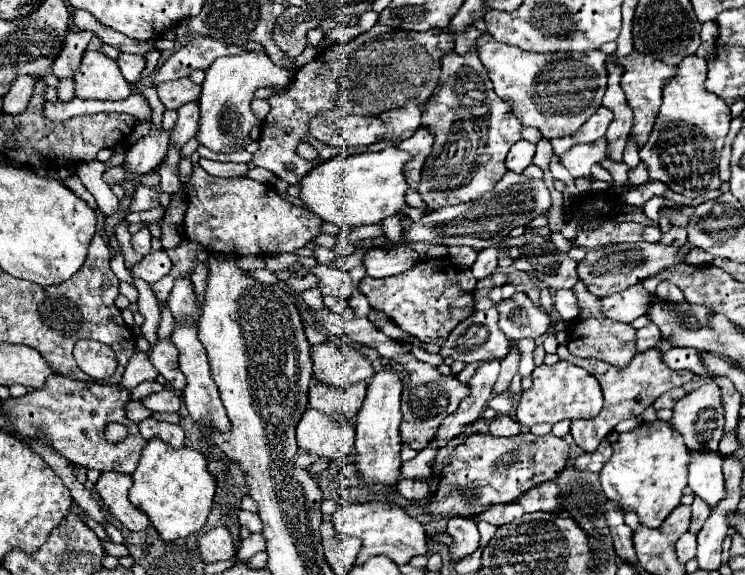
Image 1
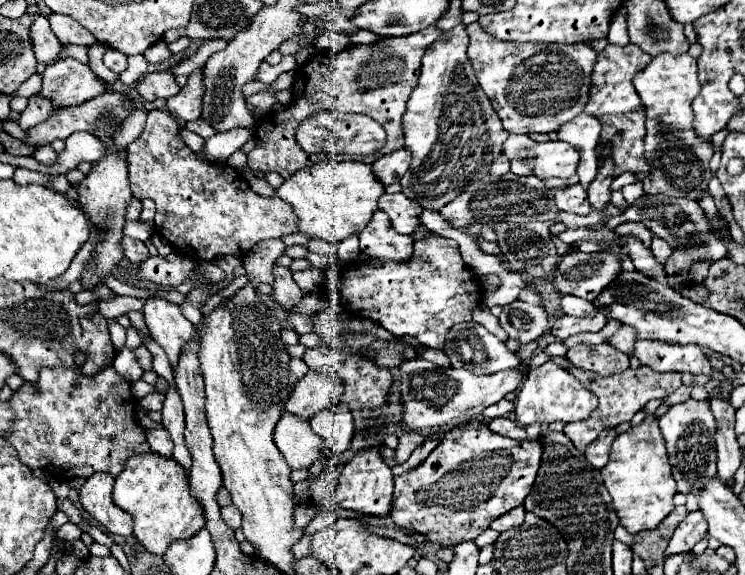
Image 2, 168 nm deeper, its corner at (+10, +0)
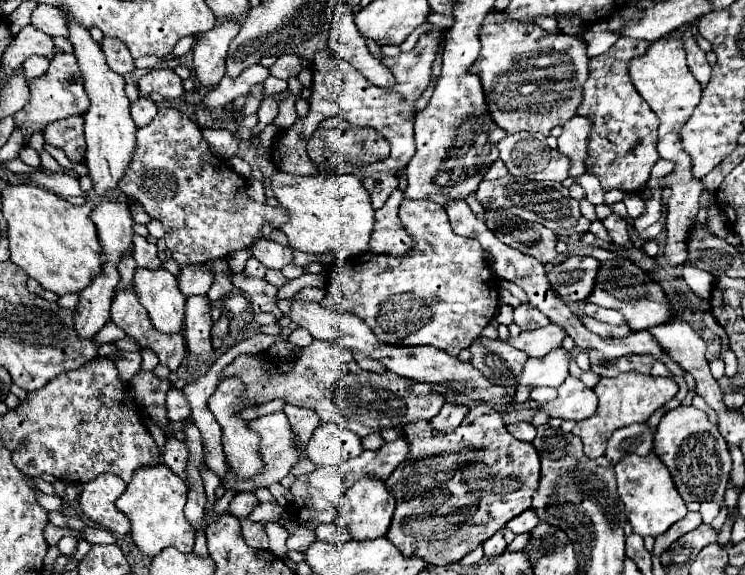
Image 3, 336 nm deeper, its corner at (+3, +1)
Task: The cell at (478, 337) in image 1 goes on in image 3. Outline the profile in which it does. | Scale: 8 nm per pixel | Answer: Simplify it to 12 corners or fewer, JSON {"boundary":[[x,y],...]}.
{"boundary":[[479,337],[471,365],[495,385],[515,385],[527,353]]}

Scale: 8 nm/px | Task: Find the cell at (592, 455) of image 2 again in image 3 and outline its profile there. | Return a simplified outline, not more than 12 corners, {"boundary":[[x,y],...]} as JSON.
{"boundary":[[649,423],[611,435],[605,457],[613,465],[629,453],[651,453],[655,429]]}

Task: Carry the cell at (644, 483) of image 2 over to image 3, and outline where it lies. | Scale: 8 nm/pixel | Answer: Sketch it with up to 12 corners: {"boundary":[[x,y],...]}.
{"boundary":[[627,455],[617,493],[633,531],[663,535],[687,515],[667,467]]}

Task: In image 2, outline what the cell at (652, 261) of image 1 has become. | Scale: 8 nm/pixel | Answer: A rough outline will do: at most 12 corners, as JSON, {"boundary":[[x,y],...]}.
{"boundary":[[612,248],[562,256],[560,294],[594,302],[620,272]]}

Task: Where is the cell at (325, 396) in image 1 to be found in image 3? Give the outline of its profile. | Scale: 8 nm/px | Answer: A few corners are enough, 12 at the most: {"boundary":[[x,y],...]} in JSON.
{"boundary":[[329,425],[311,435],[305,455],[339,465],[361,455],[361,439]]}

